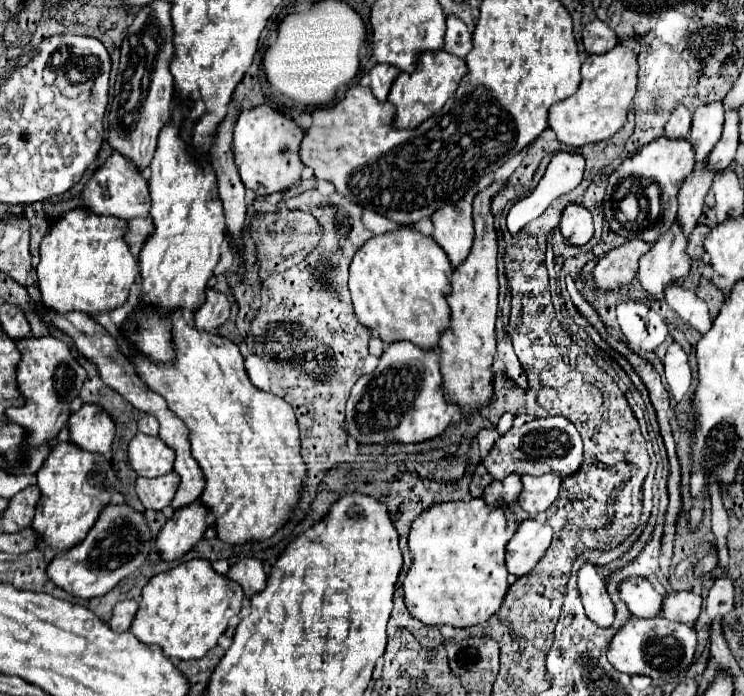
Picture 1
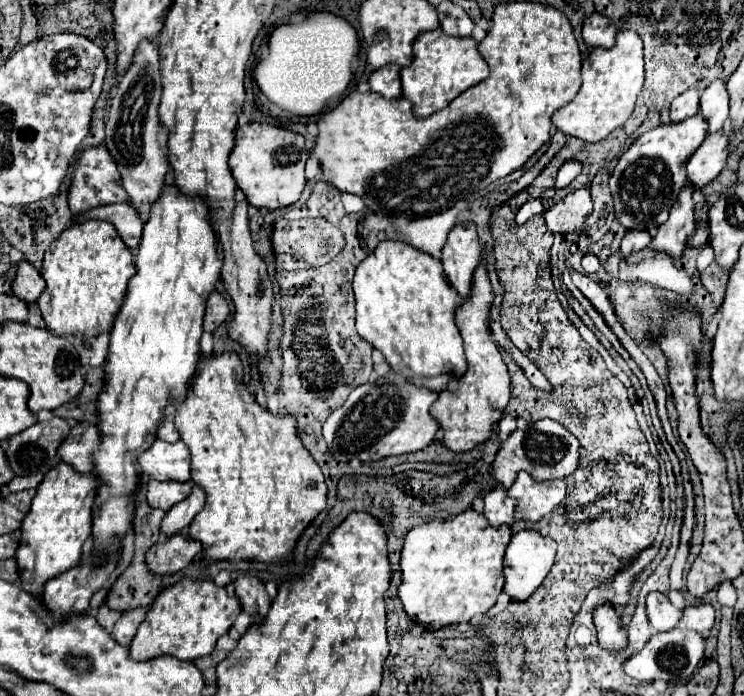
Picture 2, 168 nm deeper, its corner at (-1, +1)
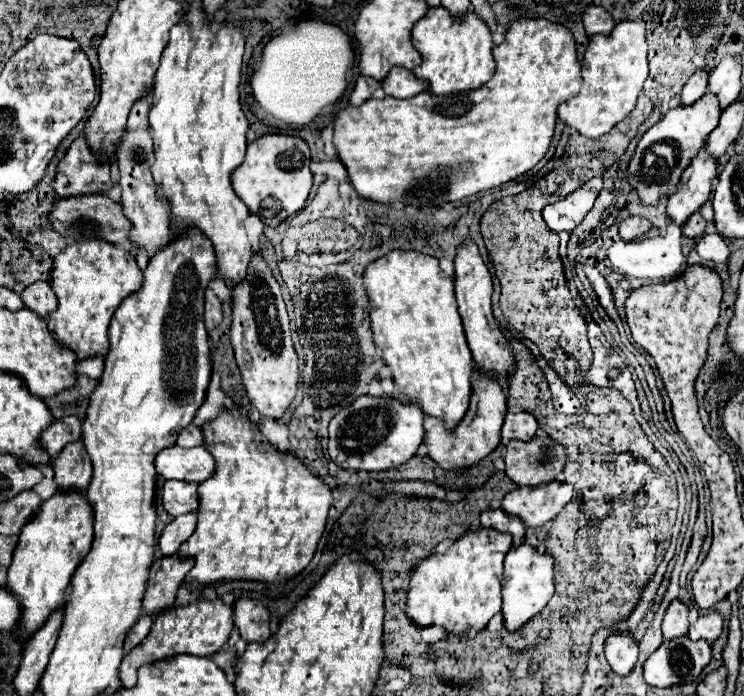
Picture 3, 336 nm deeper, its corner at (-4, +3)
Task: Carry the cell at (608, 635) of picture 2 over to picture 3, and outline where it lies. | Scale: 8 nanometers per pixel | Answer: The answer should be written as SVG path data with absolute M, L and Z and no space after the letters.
M610 634L604 642L606 660L616 674L628 674L638 660L638 642L630 634Z

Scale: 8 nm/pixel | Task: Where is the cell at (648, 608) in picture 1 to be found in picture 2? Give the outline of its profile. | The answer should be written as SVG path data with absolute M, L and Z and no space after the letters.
M651 592L647 596L647 616L655 632L667 632L677 628L681 620L681 610L677 610L665 594Z

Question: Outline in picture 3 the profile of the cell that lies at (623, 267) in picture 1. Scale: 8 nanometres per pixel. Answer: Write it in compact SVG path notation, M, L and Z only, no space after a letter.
M628 216L622 224L620 224L620 238L622 240L636 240L644 234L648 234L652 228L652 224L644 218L638 216Z

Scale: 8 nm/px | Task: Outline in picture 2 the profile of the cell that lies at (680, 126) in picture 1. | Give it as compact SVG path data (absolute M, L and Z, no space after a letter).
M689 88L683 94L679 94L671 104L671 122L681 122L683 118L689 118L691 114L699 112L699 88Z

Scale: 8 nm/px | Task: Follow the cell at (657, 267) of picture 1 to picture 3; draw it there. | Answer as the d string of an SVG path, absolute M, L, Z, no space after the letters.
M700 150L684 170L678 190L668 198L666 206L666 214L674 224L684 226L686 220L708 200L712 192L712 180L716 178L716 164L718 162L710 158L710 154Z

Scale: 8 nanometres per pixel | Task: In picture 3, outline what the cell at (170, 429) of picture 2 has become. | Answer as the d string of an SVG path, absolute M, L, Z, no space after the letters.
M190 424L188 428L184 428L178 438L176 438L176 444L182 446L182 448L192 448L192 446L200 446L202 444L202 432L198 426Z

